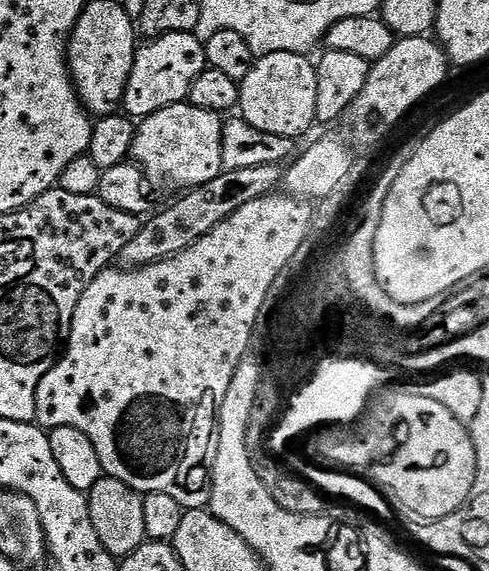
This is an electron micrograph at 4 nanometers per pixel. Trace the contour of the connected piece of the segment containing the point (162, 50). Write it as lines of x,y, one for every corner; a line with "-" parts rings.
194,32
165,34
155,40
147,40
144,45
135,53
133,70
123,95
122,107
132,118
142,118
157,110
165,110
165,106
184,103
193,82
197,82
197,78
209,67
204,41

